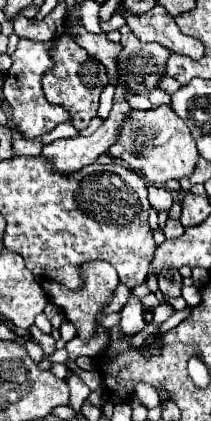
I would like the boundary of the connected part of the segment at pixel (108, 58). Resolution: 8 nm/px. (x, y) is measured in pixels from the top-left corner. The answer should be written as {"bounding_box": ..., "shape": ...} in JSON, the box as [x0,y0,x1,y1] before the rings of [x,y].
{"bounding_box":[69,26,119,80],"shape":[[[73,26],[69,30],[69,36],[89,52],[89,56],[101,60],[109,72],[109,78],[113,80],[113,72],[117,72],[117,62],[115,62],[115,56],[119,52],[119,44],[115,42],[109,42],[105,34],[89,34],[85,32],[85,28],[81,26]]]}

